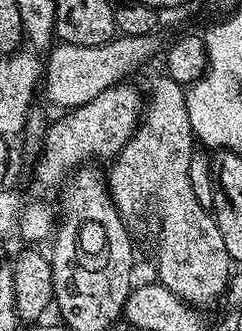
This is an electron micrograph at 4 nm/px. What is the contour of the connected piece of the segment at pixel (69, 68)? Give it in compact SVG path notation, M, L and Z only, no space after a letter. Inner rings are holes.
M120 35L105 45L94 47L53 44L47 50L48 62L44 65L44 93L49 103L57 105L60 111L76 109L79 105L90 103L94 95L102 95L102 91L127 82L131 73L142 68L156 52L161 52L158 38L156 35Z

